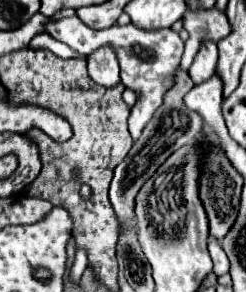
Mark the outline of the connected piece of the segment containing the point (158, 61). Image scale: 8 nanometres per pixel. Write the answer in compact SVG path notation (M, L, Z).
M114 25L104 31L94 31L90 27L82 27L82 31L78 31L78 35L76 35L76 45L72 45L72 49L80 55L90 55L98 47L114 47L114 53L118 55L118 61L120 61L121 83L136 93L136 103L130 109L128 129L130 129L130 135L134 139L138 139L144 125L150 121L152 113L162 105L162 95L170 87L172 73L180 63L180 57L184 51L184 41L172 29L142 31L134 25L124 25L124 27Z

